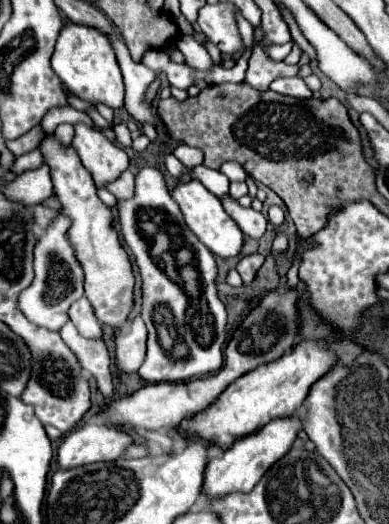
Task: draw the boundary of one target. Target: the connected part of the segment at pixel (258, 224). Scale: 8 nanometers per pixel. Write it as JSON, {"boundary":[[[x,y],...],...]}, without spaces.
{"boundary":[[[230,195],[222,197],[220,201],[222,201],[226,213],[236,221],[236,225],[240,227],[240,231],[242,231],[246,237],[260,239],[260,237],[266,233],[266,225],[268,225],[268,221],[266,221],[266,217],[264,217],[262,213],[254,211],[252,207],[248,207],[248,209],[240,207]]]}

